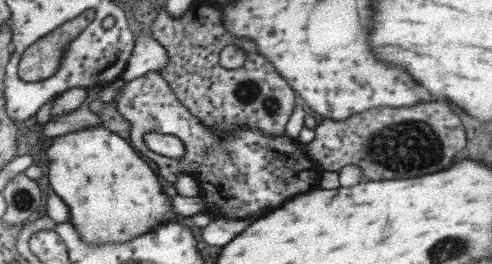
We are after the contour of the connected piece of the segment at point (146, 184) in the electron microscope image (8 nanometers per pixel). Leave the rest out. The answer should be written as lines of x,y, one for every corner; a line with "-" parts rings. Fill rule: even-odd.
104,127
57,137
47,147
51,190
69,205
74,227
91,244
121,244
177,217
155,170
133,146

